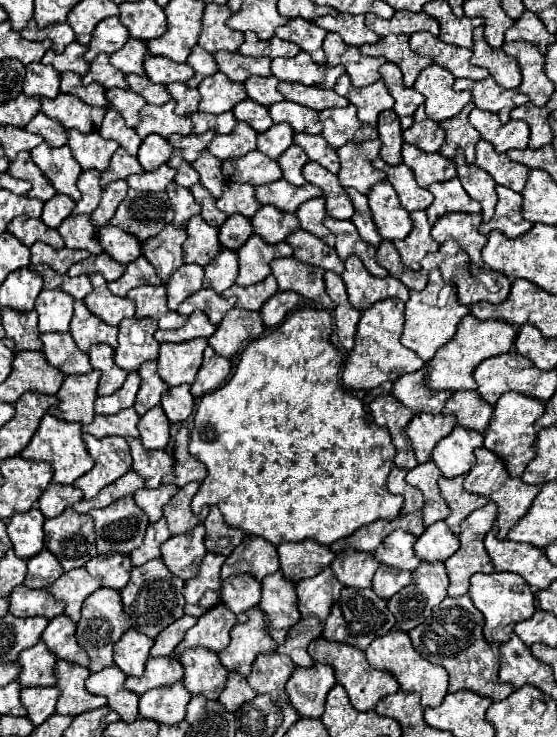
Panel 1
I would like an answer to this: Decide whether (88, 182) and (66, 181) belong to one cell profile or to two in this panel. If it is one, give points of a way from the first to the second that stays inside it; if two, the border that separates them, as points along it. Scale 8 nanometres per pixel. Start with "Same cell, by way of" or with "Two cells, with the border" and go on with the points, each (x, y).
Two cells, with the border (76, 202), (81, 198), (81, 192), (76, 184), (83, 171)

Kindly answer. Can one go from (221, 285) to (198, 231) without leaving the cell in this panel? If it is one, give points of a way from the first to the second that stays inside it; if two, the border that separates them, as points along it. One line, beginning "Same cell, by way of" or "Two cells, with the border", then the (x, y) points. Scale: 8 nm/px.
Two cells, with the border (204, 267), (210, 264), (210, 262), (220, 253), (220, 250), (223, 247)

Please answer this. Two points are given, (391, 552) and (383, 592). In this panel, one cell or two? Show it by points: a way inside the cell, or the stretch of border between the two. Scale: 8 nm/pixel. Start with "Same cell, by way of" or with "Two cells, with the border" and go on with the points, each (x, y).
Two cells, with the border (379, 563), (391, 566), (392, 568), (397, 568), (398, 570), (407, 570), (411, 573)

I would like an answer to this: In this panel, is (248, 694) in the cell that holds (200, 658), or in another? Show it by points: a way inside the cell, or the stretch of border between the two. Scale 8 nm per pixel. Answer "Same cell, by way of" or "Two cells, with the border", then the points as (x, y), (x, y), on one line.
Two cells, with the border (218, 699), (220, 697), (220, 694), (222, 694), (222, 692), (224, 691), (229, 671)

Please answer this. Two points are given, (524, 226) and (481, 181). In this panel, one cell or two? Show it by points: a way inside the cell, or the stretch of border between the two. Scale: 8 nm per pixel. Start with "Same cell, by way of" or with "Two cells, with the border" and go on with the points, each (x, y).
Two cells, with the border (483, 222), (489, 222), (492, 219), (492, 216), (494, 215), (495, 207), (497, 204), (497, 194), (495, 191), (495, 187), (497, 185)

